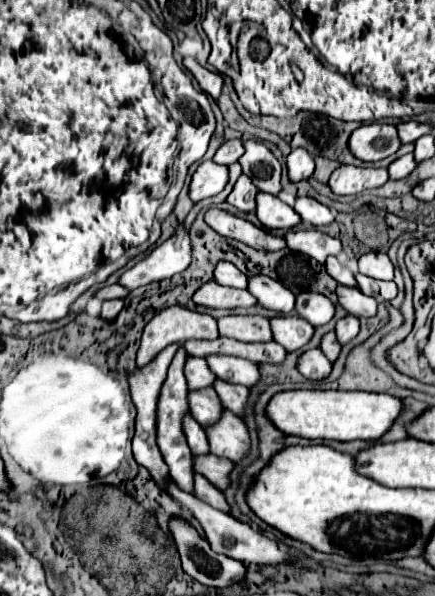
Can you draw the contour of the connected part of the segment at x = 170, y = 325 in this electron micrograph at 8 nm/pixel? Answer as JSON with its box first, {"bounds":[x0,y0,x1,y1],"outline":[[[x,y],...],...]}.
{"bounds":[137,305,219,367],"outline":[[[171,305],[153,315],[153,319],[143,327],[141,347],[137,351],[137,367],[143,367],[169,343],[187,339],[215,339],[219,337],[217,321],[207,313],[189,311],[181,305]]]}

